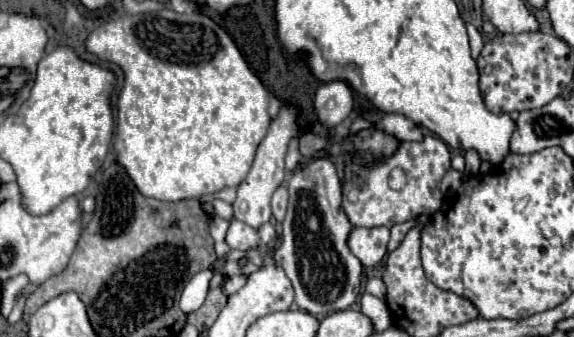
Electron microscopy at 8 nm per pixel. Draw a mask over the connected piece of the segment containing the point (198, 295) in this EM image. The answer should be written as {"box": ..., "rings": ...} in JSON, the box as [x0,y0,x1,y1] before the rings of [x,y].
{"box":[180,259,226,313],"rings":[[[218,259],[214,263],[212,269],[204,269],[200,273],[196,273],[190,283],[184,287],[182,291],[182,299],[180,299],[180,309],[184,313],[192,313],[192,311],[198,311],[202,307],[202,303],[206,301],[206,295],[208,295],[208,289],[210,289],[210,281],[212,281],[212,275],[222,271],[224,269],[224,263],[226,259]]]}

